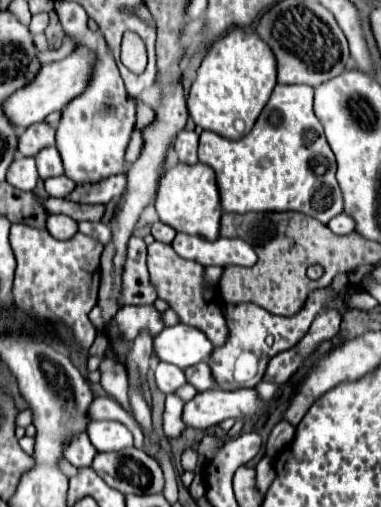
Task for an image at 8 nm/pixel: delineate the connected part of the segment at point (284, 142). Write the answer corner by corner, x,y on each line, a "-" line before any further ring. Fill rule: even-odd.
276,85
252,131
238,141
230,141
210,131
202,131
198,159
216,173
222,211
300,211
320,223
328,223
342,213
342,193
336,181
336,159
324,137
324,129
312,109
314,89
308,85

